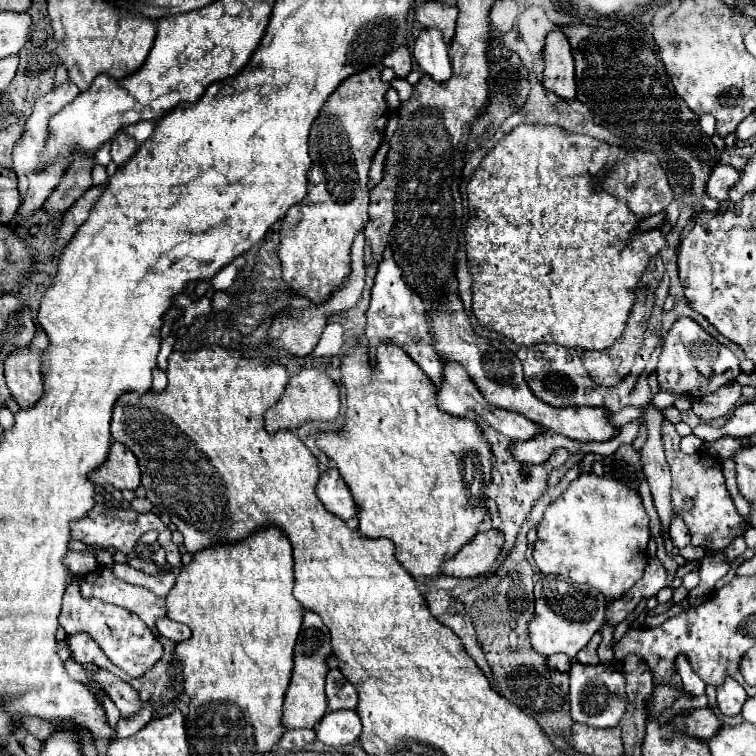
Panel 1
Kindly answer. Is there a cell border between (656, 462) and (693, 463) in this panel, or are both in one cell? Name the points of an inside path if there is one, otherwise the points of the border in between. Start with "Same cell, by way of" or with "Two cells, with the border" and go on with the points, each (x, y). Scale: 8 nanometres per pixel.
Two cells, with the border (665, 420), (661, 425), (661, 439), (664, 454), (666, 455), (666, 460), (669, 464), (671, 472), (671, 503), (673, 513)

